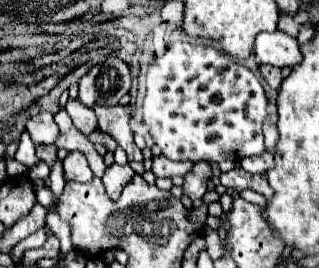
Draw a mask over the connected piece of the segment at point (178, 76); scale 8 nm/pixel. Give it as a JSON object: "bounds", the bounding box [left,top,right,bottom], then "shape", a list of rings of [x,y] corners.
{"bounds":[143,43,267,163],"shape":[[[175,43],[149,65],[146,76],[146,95],[143,101],[143,121],[149,127],[151,137],[161,147],[163,155],[171,161],[211,161],[219,163],[225,159],[241,161],[249,155],[265,151],[261,125],[267,117],[267,97],[259,79],[243,65],[239,65],[227,53],[215,51],[203,45]]]}

